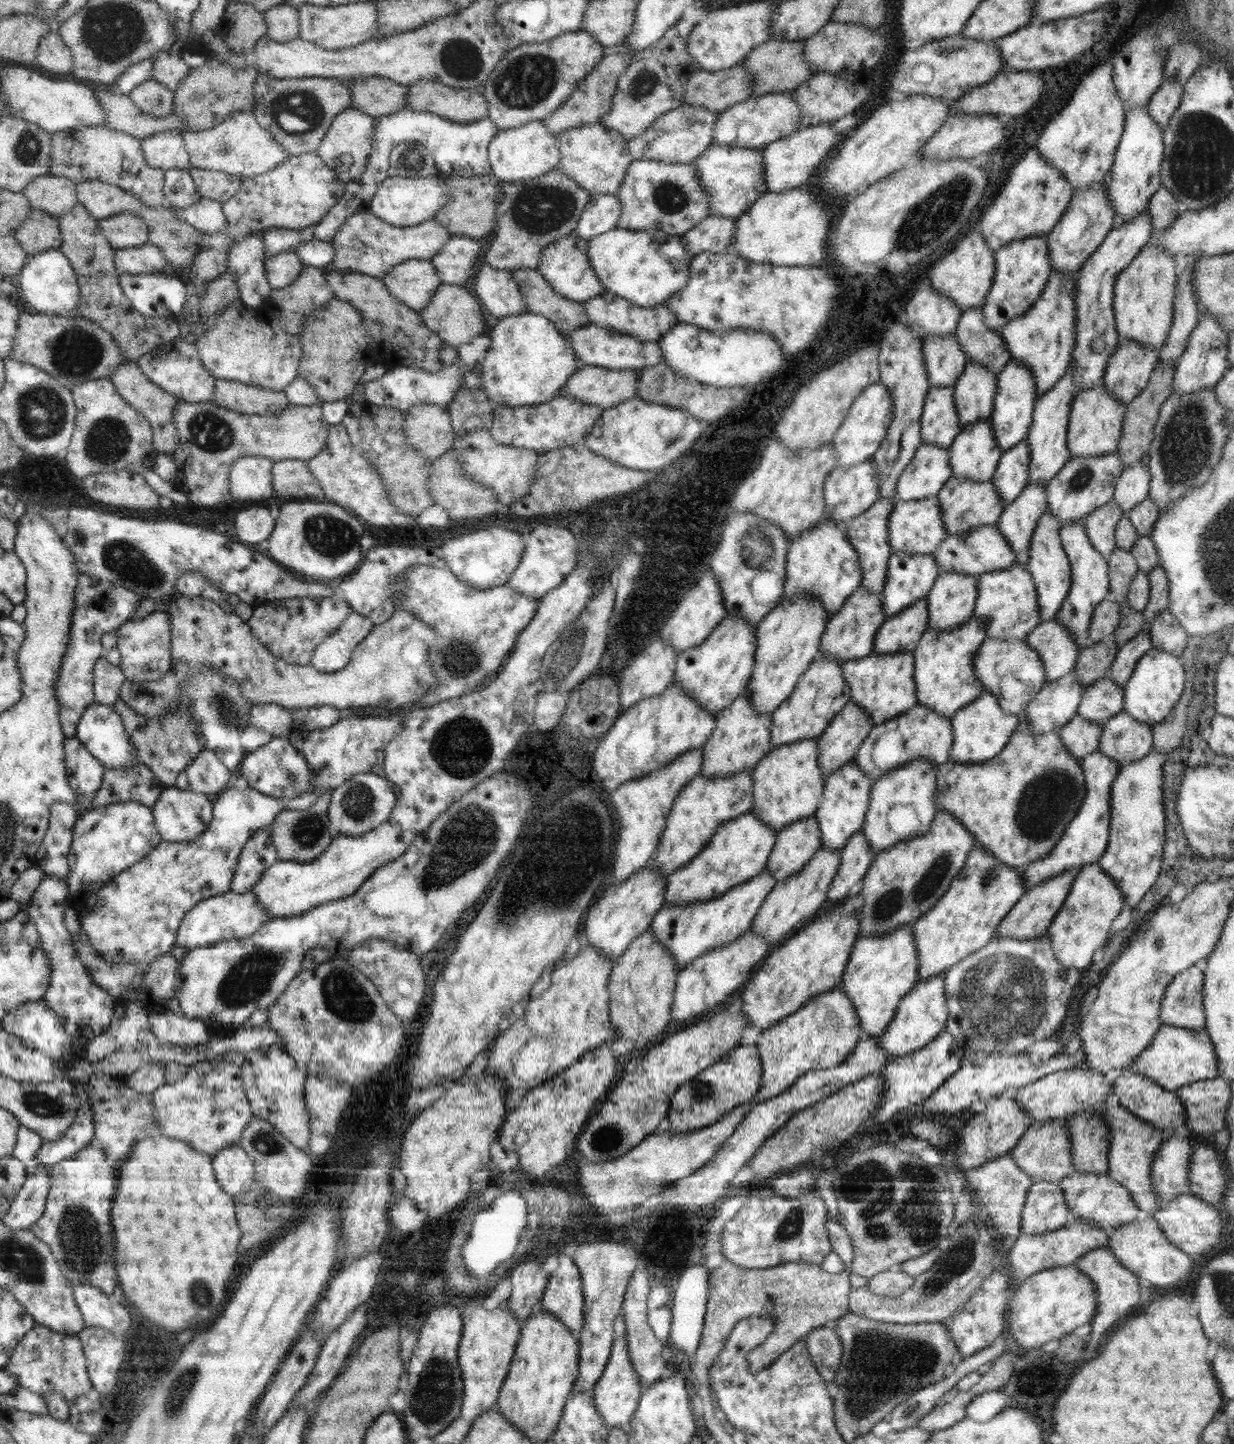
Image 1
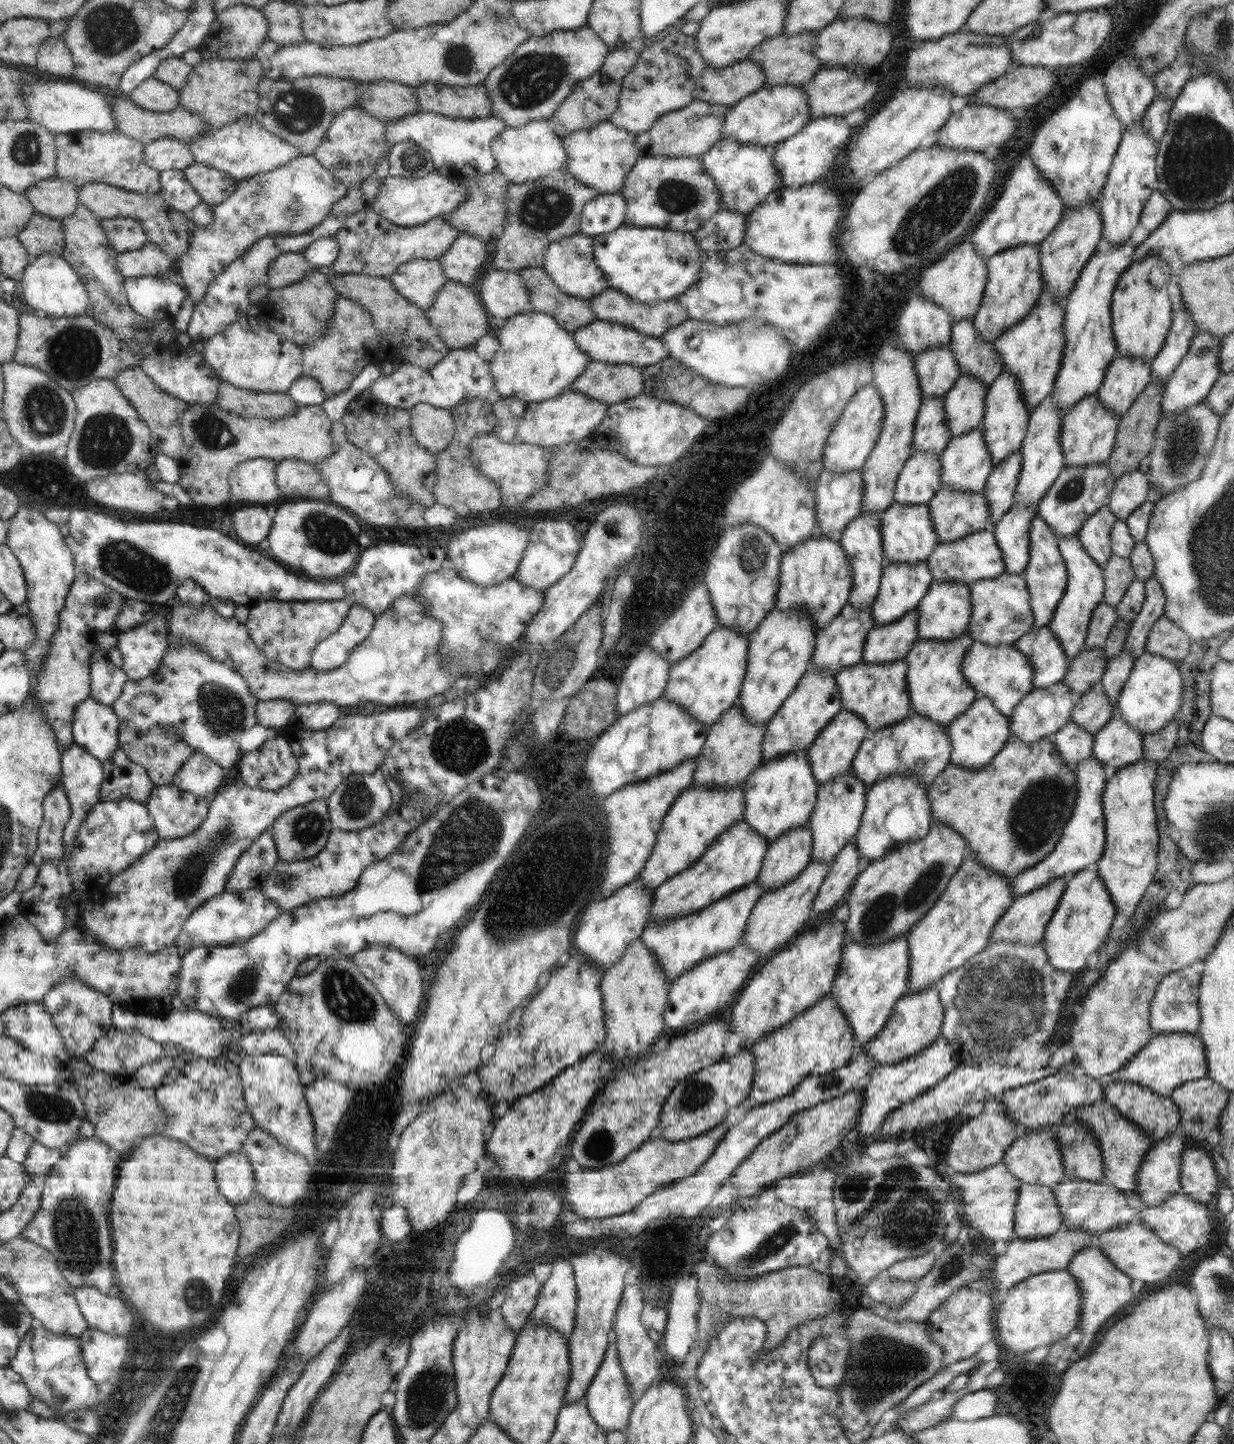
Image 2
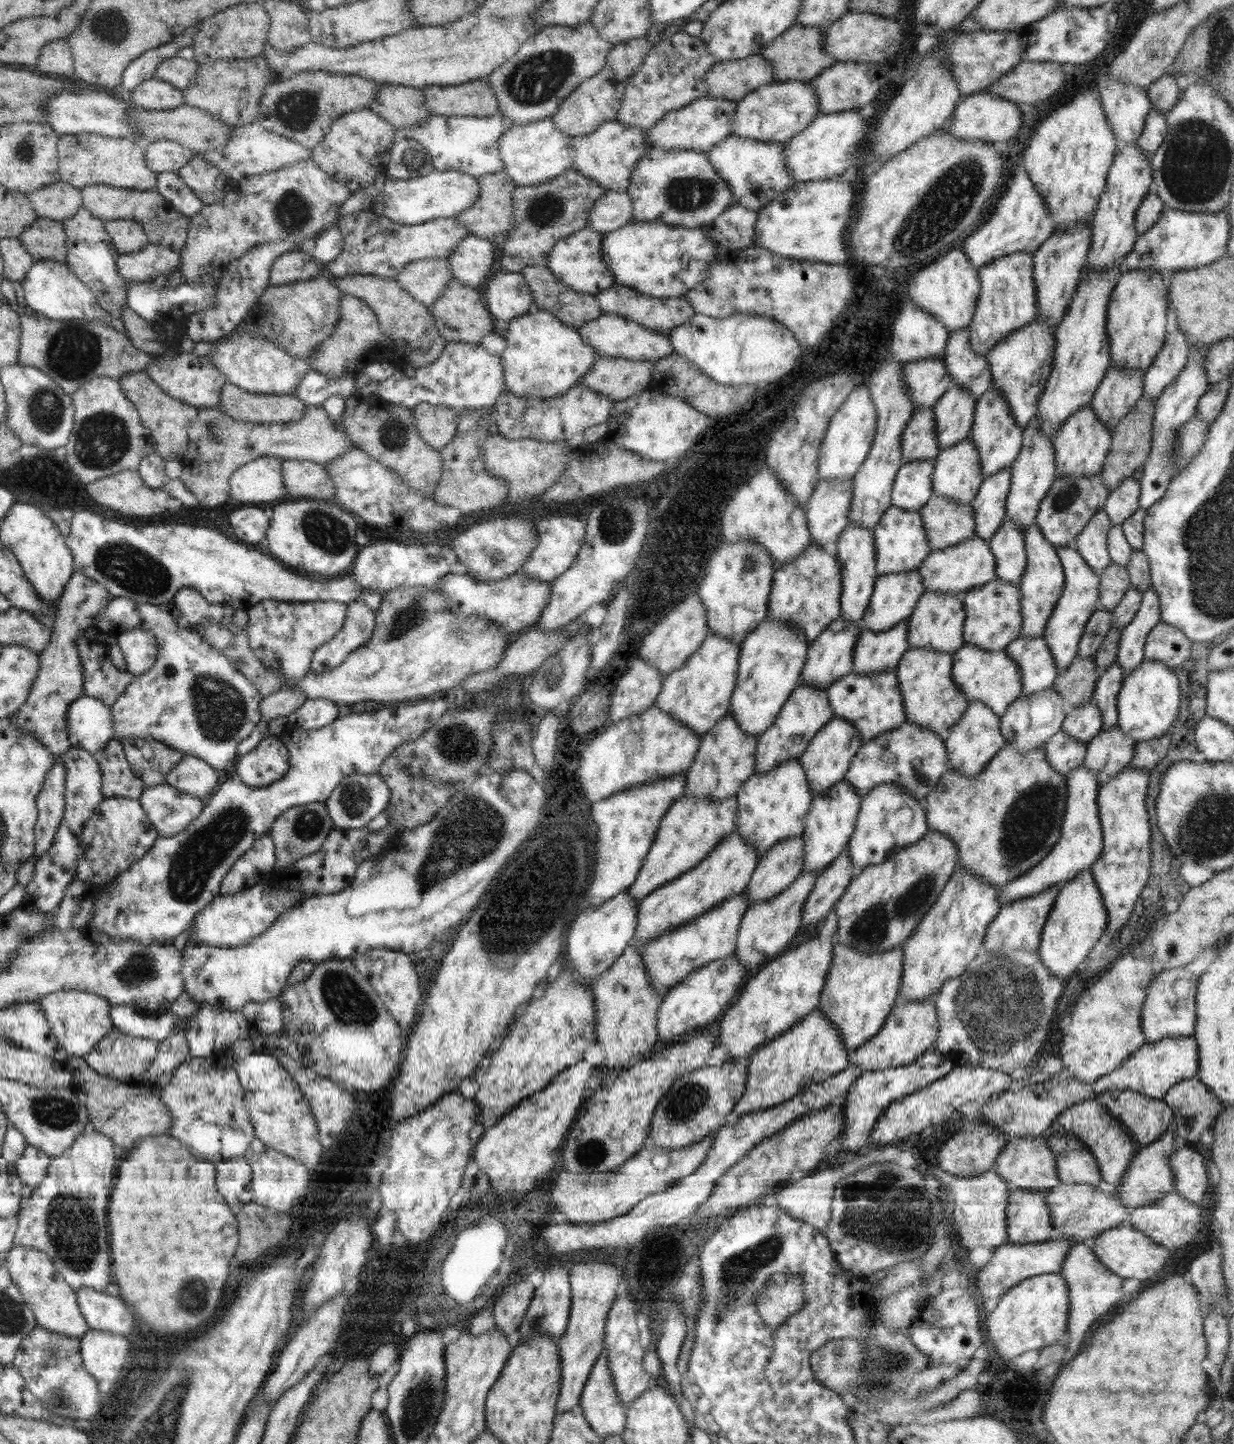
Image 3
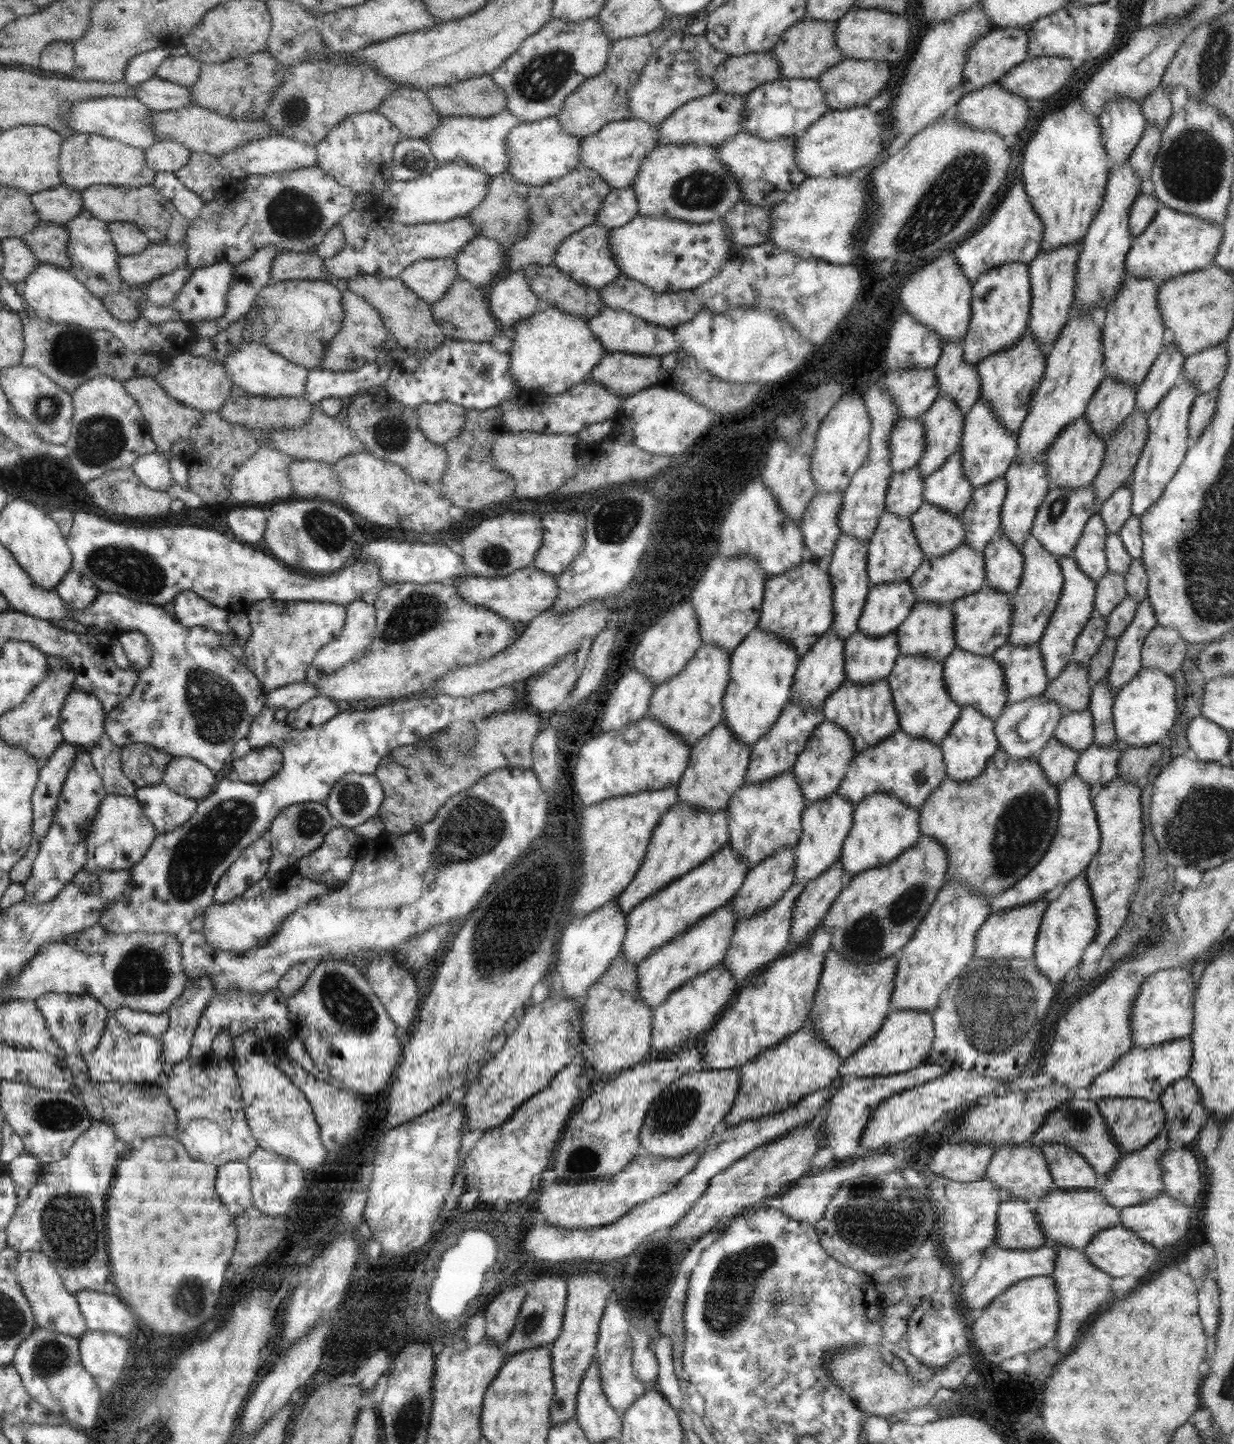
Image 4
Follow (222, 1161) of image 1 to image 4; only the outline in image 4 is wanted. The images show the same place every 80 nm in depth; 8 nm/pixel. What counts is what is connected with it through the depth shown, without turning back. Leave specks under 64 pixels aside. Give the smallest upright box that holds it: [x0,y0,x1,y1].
[216,1162,253,1216]

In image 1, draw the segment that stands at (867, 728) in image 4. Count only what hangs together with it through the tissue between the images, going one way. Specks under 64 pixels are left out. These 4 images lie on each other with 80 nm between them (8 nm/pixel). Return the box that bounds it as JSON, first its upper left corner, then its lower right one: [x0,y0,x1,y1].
[841,650,918,725]

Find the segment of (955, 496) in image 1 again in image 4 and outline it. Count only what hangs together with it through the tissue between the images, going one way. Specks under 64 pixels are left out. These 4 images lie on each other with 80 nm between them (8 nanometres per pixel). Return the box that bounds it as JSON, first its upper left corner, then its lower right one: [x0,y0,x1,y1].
[909,502,965,560]

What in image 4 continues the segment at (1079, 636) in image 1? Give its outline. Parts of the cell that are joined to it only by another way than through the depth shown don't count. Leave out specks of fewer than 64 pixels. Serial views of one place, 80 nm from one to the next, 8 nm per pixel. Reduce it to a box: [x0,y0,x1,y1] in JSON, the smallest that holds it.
[1039,555,1097,680]

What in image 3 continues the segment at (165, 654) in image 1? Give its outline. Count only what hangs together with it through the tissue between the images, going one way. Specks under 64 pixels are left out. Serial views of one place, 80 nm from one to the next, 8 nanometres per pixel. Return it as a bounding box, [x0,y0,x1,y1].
[115,630,157,676]

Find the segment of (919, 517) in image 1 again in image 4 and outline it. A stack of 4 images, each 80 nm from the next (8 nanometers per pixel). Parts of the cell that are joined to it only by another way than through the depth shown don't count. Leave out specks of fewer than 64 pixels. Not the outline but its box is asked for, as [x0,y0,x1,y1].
[866,512,924,587]

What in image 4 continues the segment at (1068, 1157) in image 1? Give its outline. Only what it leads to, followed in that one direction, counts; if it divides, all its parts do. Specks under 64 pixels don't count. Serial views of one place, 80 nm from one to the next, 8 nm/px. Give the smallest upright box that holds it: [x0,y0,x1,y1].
[985,1144,1054,1201]

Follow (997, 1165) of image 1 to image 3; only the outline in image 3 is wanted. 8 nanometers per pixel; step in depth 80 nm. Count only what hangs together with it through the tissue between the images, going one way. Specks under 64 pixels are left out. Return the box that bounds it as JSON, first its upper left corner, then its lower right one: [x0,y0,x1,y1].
[926,1166,1010,1250]

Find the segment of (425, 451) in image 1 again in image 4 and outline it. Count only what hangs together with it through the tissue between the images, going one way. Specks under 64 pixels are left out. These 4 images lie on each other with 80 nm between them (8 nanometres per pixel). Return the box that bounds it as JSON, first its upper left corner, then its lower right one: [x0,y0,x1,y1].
[416,402,467,445]

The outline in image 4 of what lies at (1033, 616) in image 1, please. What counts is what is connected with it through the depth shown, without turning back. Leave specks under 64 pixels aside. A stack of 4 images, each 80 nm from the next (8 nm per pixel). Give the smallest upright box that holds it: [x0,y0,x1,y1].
[951,586,1014,656]

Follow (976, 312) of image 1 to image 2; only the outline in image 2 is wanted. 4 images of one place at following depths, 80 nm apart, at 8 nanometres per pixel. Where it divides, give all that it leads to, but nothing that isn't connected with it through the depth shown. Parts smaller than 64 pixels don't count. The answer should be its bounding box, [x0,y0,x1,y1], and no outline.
[950,318,1004,386]

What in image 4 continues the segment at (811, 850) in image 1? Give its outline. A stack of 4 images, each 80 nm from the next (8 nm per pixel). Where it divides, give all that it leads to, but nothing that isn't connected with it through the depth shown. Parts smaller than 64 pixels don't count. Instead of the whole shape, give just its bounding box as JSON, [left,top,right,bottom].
[729,847,795,920]

